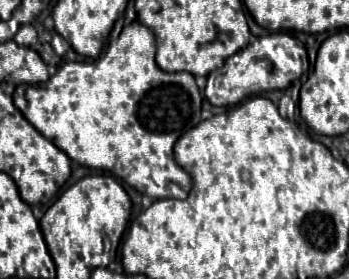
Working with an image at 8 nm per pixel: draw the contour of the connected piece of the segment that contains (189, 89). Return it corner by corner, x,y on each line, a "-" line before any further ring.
133,22
121,30
117,42
113,42
99,58
91,62
67,62
47,82
27,86
25,118
73,162
95,170
107,170
151,198
185,200
193,182
191,176
177,166
173,144
181,134
201,122
201,94
193,74
163,72
155,64
155,55
153,32
141,22

